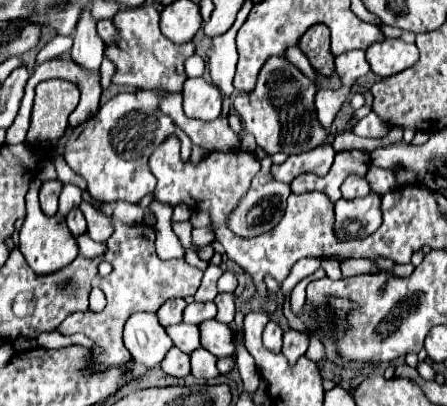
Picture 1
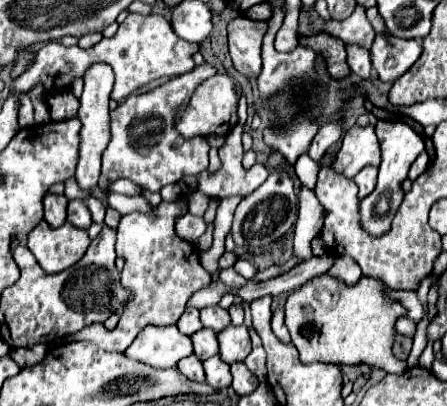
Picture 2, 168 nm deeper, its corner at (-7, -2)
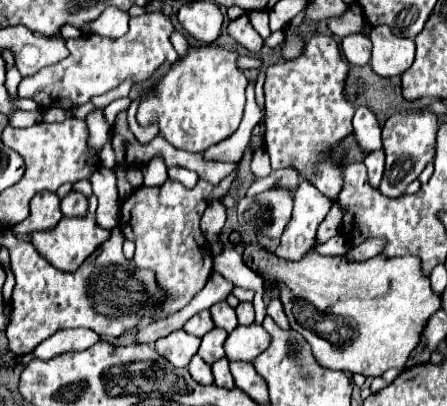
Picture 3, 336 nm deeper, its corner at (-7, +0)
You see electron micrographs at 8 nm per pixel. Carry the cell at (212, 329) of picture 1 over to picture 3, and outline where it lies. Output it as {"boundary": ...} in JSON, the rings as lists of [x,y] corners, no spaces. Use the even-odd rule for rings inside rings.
{"boundary":[[[238,325],[224,343],[230,361],[254,361],[270,345],[270,335],[262,325]]]}

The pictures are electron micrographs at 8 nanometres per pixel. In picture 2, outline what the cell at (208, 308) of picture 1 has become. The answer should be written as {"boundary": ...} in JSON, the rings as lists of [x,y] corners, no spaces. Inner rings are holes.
{"boundary":[[[214,305],[214,307],[206,307],[206,309],[200,311],[200,321],[202,321],[204,327],[208,327],[208,329],[212,329],[212,331],[218,333],[224,327],[230,325],[230,315],[228,315],[226,309]]]}

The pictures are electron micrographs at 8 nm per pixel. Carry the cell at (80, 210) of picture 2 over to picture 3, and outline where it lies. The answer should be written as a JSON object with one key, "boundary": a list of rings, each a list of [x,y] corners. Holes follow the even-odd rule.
{"boundary":[[[70,191],[62,199],[62,213],[64,217],[84,217],[88,213],[88,199],[78,191]]]}

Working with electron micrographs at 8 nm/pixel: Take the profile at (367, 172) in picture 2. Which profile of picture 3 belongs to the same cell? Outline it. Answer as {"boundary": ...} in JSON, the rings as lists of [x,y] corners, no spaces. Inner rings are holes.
{"boundary":[[[378,149],[378,151],[372,151],[366,159],[364,159],[366,167],[368,167],[368,177],[372,181],[372,185],[380,185],[380,179],[382,179],[382,173],[384,173],[384,149]]]}

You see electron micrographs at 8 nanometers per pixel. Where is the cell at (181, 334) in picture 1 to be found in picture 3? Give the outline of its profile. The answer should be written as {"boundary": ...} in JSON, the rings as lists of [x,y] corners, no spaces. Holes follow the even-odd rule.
{"boundary":[[[214,327],[210,333],[206,333],[206,335],[202,337],[202,345],[200,345],[198,355],[200,355],[208,365],[212,365],[212,363],[224,359],[224,357],[226,357],[226,353],[224,353],[224,341],[226,341],[226,337],[228,337],[228,333],[226,333],[224,329]]]}

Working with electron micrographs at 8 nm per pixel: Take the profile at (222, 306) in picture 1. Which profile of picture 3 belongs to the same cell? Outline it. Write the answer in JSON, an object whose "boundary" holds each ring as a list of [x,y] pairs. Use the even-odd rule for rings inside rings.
{"boundary":[[[240,303],[236,307],[236,315],[240,325],[252,325],[254,323],[254,305],[252,303]]]}

